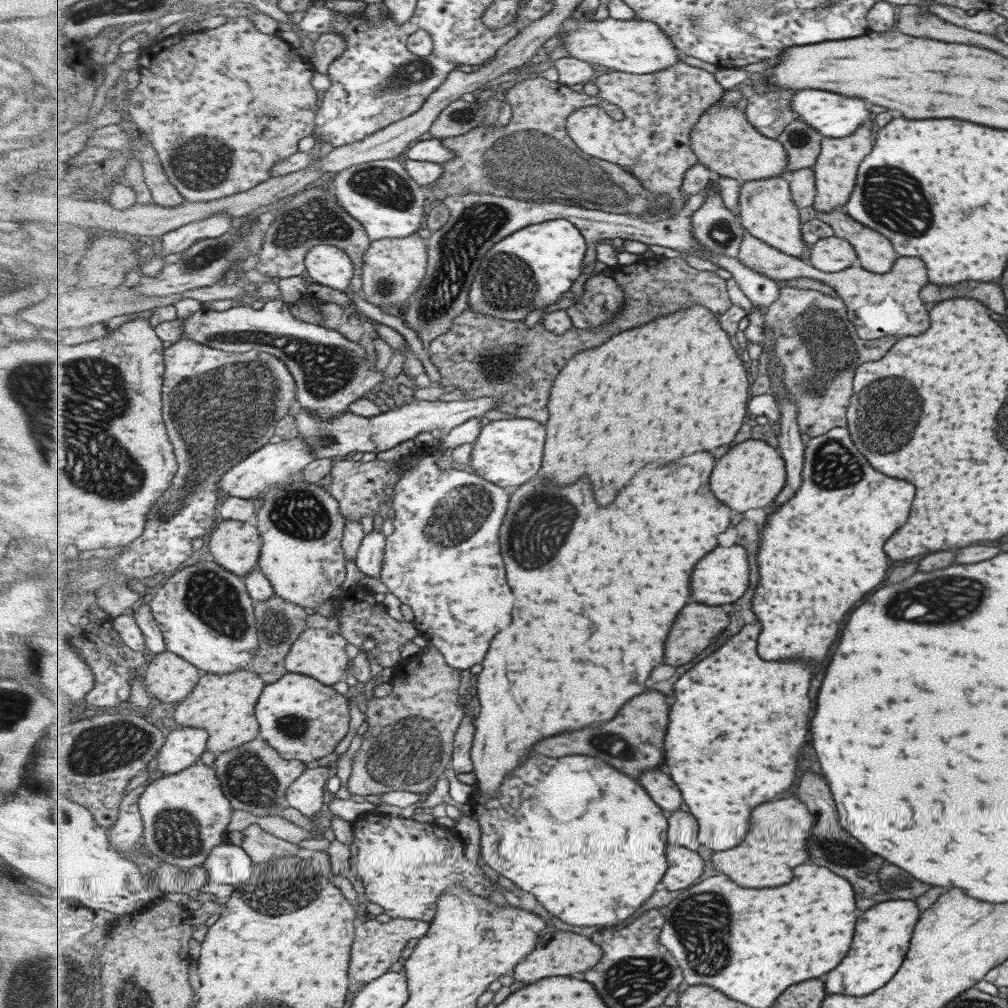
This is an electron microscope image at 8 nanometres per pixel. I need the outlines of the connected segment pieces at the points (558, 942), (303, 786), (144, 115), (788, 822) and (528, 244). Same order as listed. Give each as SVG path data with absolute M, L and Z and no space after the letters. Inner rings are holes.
M561 930L545 932L543 938L539 940L537 949L531 952L527 960L523 960L517 966L515 976L517 980L527 984L535 984L549 976L573 976L577 972L589 972L591 968L595 968L602 961L603 954L603 949L592 942L591 936L581 936L581 934L561 932Z
M311 765L287 792L287 802L309 819L323 808L325 784L331 778L331 770L325 765Z
M245 18L229 19L219 28L167 37L145 47L138 66L142 81L127 98L130 118L156 149L167 176L187 201L217 201L254 189L274 177L271 173L278 162L299 152L303 138L315 134L322 94L311 84L313 64L289 42L259 32ZM191 136L217 140L191 140Z
M783 798L775 802L767 802L755 808L751 818L751 834L747 842L737 846L735 850L714 853L710 856L717 872L735 878L741 886L751 888L771 888L789 884L795 878L795 868L807 864L811 860L807 840L814 830L814 817L807 804L799 798ZM753 840L753 842L751 842Z
M567 219L546 220L542 223L526 226L506 236L493 245L482 260L482 268L477 273L470 290L470 309L503 320L525 320L533 310L555 304L567 294L577 278L583 274L583 267L588 262L588 242L578 226Z

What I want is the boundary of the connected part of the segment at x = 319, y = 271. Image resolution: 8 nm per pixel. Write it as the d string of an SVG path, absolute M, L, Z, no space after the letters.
M321 244L314 246L307 254L305 274L316 284L345 293L351 288L355 277L355 263L347 251Z

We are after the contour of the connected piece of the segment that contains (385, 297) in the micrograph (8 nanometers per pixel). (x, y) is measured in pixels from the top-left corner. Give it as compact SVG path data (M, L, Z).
M426 235L373 240L364 257L362 297L375 306L401 306L419 290L427 274L430 253Z

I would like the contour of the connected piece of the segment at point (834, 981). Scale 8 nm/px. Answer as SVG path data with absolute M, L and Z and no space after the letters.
M892 898L889 902L879 902L871 910L865 910L855 924L855 934L851 950L845 954L843 962L835 970L827 972L827 992L829 994L869 995L890 980L903 962L909 948L912 930L920 916L914 900Z

